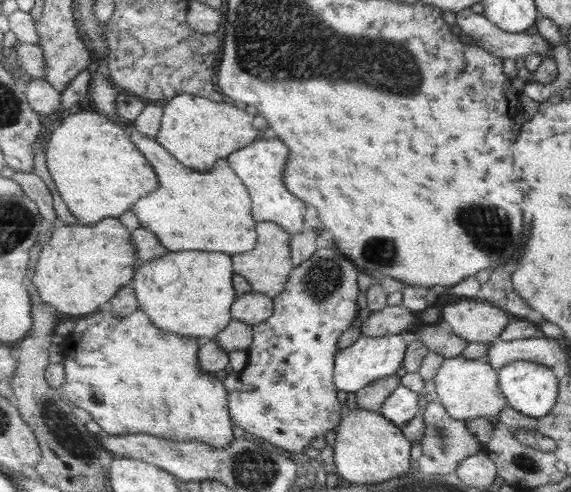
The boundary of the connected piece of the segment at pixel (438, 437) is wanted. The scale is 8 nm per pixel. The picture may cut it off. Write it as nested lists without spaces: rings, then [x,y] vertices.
[[[437,400],[424,405],[421,415],[423,435],[419,440],[420,456],[416,461],[418,471],[430,475],[452,474],[462,459],[482,451],[482,446],[466,428],[465,421],[454,420]]]

